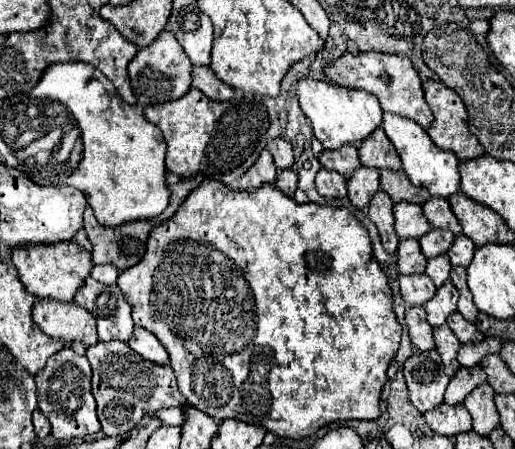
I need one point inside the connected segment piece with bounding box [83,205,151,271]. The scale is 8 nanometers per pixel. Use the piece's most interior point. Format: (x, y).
(123, 246)

